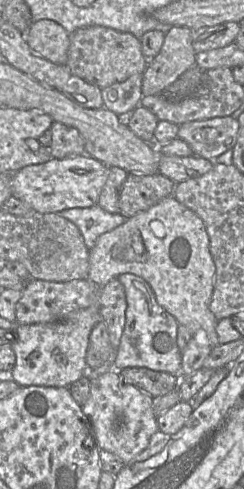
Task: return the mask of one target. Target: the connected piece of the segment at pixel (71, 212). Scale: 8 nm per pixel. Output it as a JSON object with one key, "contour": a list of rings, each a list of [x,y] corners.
{"contour":[[[98,204],[87,208],[72,208],[58,212],[60,216],[73,222],[80,230],[88,250],[92,249],[97,238],[123,224],[128,218],[119,213],[109,213]]]}

